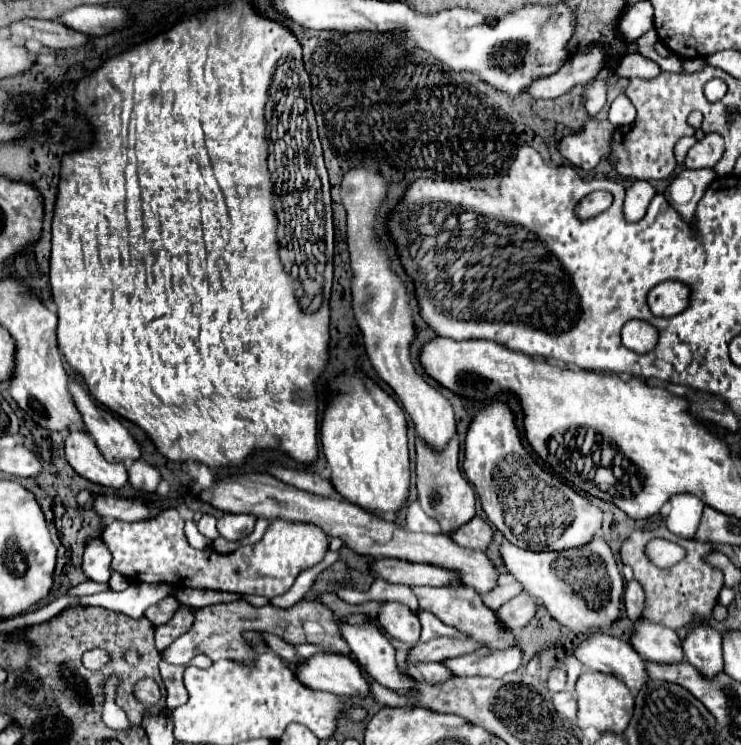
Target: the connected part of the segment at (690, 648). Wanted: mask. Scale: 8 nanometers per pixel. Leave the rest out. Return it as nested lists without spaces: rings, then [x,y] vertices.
[[[694,627],[682,643],[686,661],[698,669],[706,679],[714,679],[724,671],[722,637],[710,627]]]

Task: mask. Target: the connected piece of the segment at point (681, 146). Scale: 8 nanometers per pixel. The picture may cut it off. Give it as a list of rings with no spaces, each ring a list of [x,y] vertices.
[[[684,137],[684,139],[680,139],[680,141],[676,143],[674,153],[676,153],[676,161],[678,161],[678,165],[682,165],[686,151],[688,151],[688,149],[690,149],[694,143],[696,143],[696,139],[694,139],[694,137]]]

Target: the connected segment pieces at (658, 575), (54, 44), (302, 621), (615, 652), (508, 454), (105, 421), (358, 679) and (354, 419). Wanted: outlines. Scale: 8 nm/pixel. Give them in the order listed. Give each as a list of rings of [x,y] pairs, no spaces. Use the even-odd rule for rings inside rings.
[[[634,531],[622,543],[620,559],[622,559],[624,565],[632,567],[634,579],[642,585],[642,589],[646,593],[646,599],[648,599],[648,609],[644,609],[646,619],[650,619],[656,625],[664,625],[664,627],[676,631],[680,627],[686,627],[686,625],[698,621],[698,619],[710,619],[712,617],[712,609],[718,603],[718,595],[720,595],[720,589],[722,589],[724,581],[722,581],[718,569],[712,569],[710,565],[704,565],[702,557],[708,551],[712,551],[712,545],[696,543],[694,539],[676,537],[668,531]],[[656,537],[676,541],[680,547],[686,549],[686,557],[670,569],[658,569],[646,555],[648,541],[652,541]]]
[[[22,19],[10,25],[10,33],[16,39],[36,39],[46,47],[52,49],[70,49],[70,47],[84,47],[90,43],[90,35],[78,33],[68,29],[60,21],[46,21],[46,19]]]
[[[166,597],[164,601],[152,605],[152,607],[148,607],[144,611],[144,617],[150,623],[154,623],[154,625],[164,623],[164,625],[158,625],[154,629],[154,639],[156,639],[156,649],[164,651],[162,655],[164,655],[166,663],[160,663],[160,673],[162,673],[162,681],[164,681],[166,691],[168,691],[168,709],[176,709],[176,707],[180,707],[182,703],[188,701],[188,693],[186,693],[184,683],[182,683],[182,671],[184,671],[182,665],[184,667],[190,665],[190,661],[196,655],[204,653],[212,661],[228,659],[228,661],[236,661],[240,665],[254,663],[256,653],[244,641],[244,637],[242,637],[244,631],[266,631],[266,633],[278,635],[280,639],[284,639],[284,641],[288,641],[292,645],[316,643],[316,645],[324,645],[324,647],[330,645],[330,647],[334,647],[334,649],[338,649],[342,653],[348,653],[346,641],[340,635],[340,627],[336,623],[330,607],[326,607],[326,605],[318,603],[318,601],[300,601],[300,603],[296,603],[290,609],[276,609],[276,607],[270,607],[270,605],[266,605],[266,607],[252,607],[250,603],[238,599],[238,601],[230,601],[230,603],[216,603],[216,605],[208,605],[208,607],[198,607],[198,609],[192,609],[192,613],[190,613],[190,607],[186,607],[186,605],[182,605],[178,613],[176,611],[178,611],[178,601],[174,597]],[[192,615],[194,615],[194,625],[190,629]],[[168,663],[170,665],[180,665],[180,667],[170,667]]]
[[[606,633],[590,635],[576,647],[574,655],[584,669],[608,675],[612,673],[614,677],[622,679],[632,695],[638,695],[638,691],[648,683],[646,661],[622,639]]]
[[[494,401],[494,405],[484,407],[470,423],[468,435],[466,435],[466,445],[464,445],[464,473],[466,479],[474,485],[480,505],[484,513],[488,515],[490,523],[496,525],[498,531],[504,533],[504,537],[518,547],[524,547],[528,551],[564,551],[564,549],[574,549],[590,543],[602,527],[602,511],[590,503],[586,497],[578,495],[574,489],[568,485],[560,483],[556,477],[548,475],[542,471],[532,457],[526,453],[518,439],[518,429],[514,425],[514,415],[512,411],[500,403]]]
[[[70,381],[72,395],[76,397],[76,407],[86,423],[86,431],[94,439],[96,447],[110,463],[126,463],[138,461],[142,457],[140,445],[134,441],[130,431],[118,421],[116,415],[106,411],[100,403],[96,403],[82,383]]]
[[[316,655],[308,665],[296,669],[298,679],[310,689],[328,691],[340,697],[372,697],[370,681],[356,659],[336,655]]]
[[[358,369],[344,377],[340,375],[332,385],[330,405],[322,421],[322,447],[332,469],[332,485],[346,501],[362,507],[368,513],[398,513],[410,493],[410,461],[406,439],[406,417],[400,405],[384,393],[378,385],[368,381]]]

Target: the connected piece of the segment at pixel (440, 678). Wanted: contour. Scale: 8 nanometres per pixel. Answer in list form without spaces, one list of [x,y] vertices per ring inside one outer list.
[[[404,661],[400,663],[404,671],[408,671],[414,679],[418,681],[424,681],[428,685],[442,685],[450,679],[450,673],[448,669],[444,669],[444,665],[440,663],[428,663],[428,665],[414,665],[414,667],[408,667]]]

